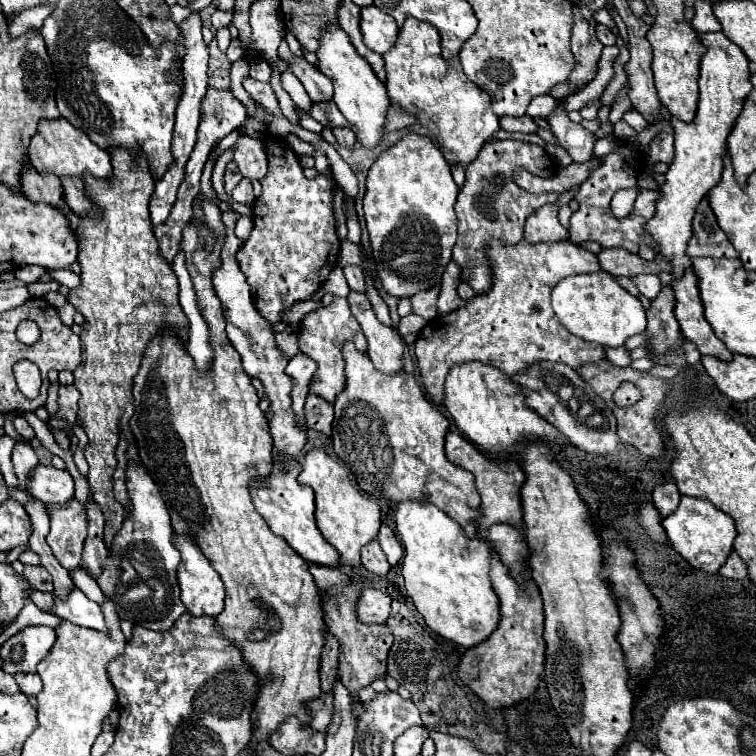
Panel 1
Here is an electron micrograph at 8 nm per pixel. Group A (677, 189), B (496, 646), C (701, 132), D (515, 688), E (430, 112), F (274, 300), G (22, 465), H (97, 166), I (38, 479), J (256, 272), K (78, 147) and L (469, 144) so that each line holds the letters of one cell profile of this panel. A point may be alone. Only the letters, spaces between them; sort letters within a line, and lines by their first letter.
A C
B D
E L
F J
G
H K
I

